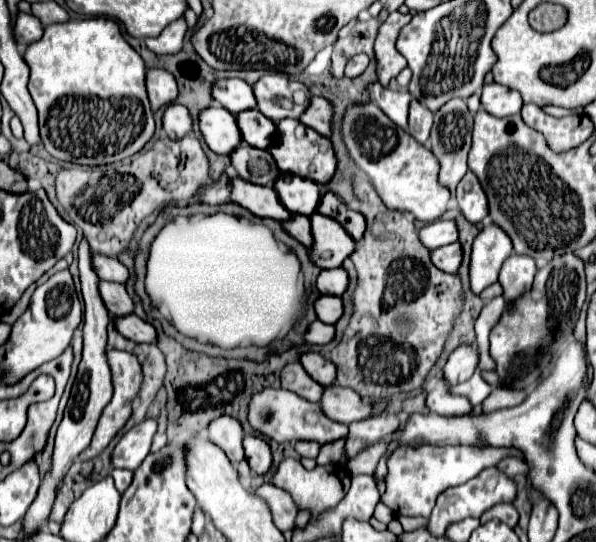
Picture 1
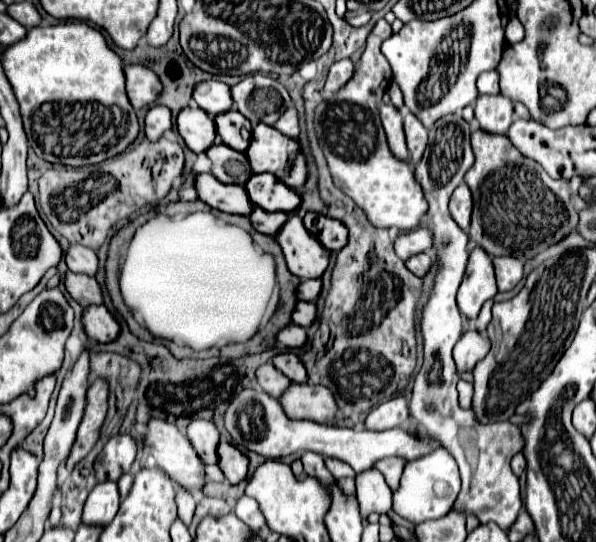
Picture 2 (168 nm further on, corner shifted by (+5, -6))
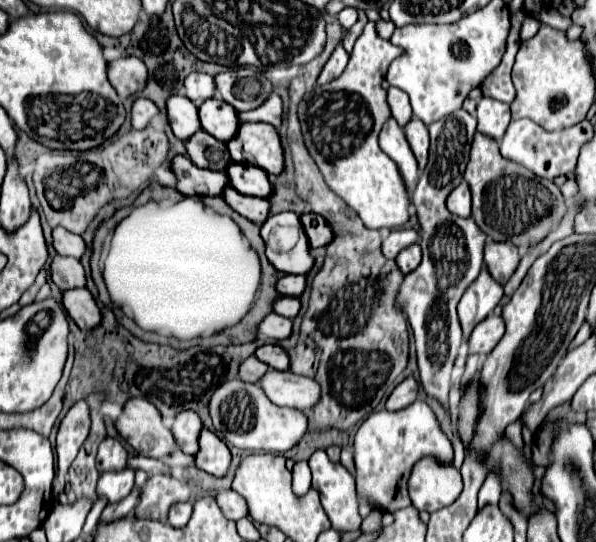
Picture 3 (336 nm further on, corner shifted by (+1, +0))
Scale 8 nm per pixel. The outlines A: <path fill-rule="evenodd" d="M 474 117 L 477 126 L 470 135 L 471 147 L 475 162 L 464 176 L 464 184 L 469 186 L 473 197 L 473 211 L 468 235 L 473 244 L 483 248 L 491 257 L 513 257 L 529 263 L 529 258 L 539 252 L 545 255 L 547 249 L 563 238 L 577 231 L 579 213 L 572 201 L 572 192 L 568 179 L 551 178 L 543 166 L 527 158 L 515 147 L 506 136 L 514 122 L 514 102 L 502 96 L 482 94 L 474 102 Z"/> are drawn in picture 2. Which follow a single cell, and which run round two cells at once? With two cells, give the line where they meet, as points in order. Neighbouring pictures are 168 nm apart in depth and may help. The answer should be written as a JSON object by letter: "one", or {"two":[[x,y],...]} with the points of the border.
{"A":{"two":[[477,126],[492,133],[505,135]]}}

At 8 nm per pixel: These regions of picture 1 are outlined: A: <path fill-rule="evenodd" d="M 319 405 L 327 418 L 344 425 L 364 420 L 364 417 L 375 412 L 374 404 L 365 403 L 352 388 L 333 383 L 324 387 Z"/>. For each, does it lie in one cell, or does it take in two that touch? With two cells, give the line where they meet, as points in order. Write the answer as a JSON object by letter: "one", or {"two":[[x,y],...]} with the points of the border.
{"A":"one"}

